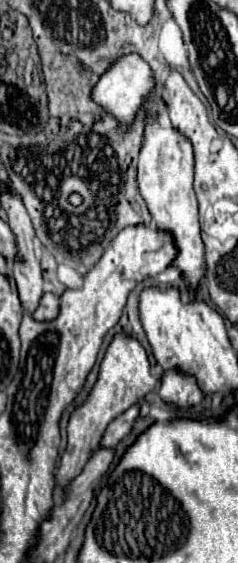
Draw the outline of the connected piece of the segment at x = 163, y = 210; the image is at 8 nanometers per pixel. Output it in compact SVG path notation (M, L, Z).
M145 115L145 131L143 145L139 153L139 191L147 201L147 207L153 215L153 221L159 229L167 229L175 237L175 245L179 249L175 267L179 267L187 279L187 283L197 285L203 277L203 241L199 229L199 203L193 189L193 145L191 141L179 133L175 127L161 127L159 119L153 115Z

